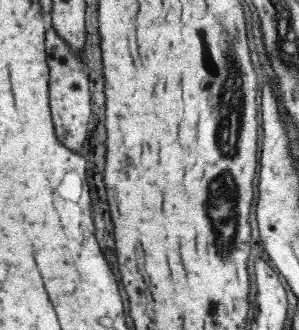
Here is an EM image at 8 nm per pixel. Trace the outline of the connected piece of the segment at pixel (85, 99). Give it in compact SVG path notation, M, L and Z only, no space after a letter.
M48 25L44 33L44 51L48 67L48 106L54 125L54 134L67 149L77 153L86 138L90 118L90 91L80 55L73 54L68 45Z

